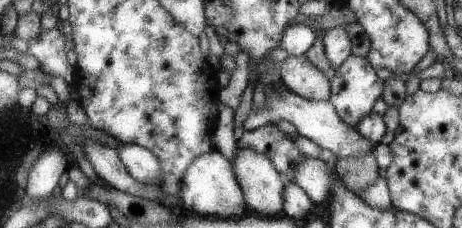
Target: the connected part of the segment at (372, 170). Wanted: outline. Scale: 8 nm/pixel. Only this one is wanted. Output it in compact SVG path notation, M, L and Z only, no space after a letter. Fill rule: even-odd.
M372 152L358 158L339 158L336 167L336 173L342 182L356 194L362 194L370 184L374 184L378 180L378 172L378 163Z

